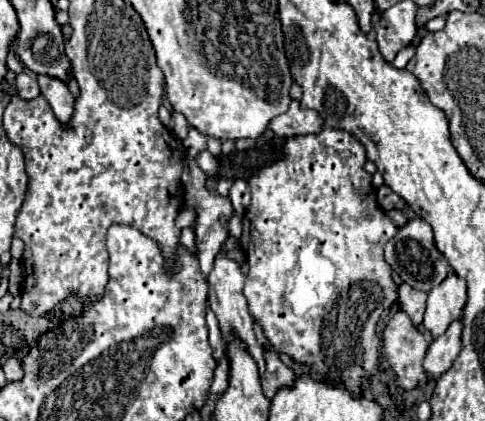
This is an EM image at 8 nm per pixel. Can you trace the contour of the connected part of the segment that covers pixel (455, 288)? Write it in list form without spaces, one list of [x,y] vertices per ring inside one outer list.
[[[448,274],[438,288],[430,290],[424,314],[424,328],[434,338],[442,336],[448,324],[462,316],[462,308],[466,306],[468,300],[466,290],[468,290],[466,282],[456,274]]]

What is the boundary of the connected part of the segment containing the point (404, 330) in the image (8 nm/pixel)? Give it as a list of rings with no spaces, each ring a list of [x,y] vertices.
[[[394,316],[384,328],[384,356],[396,374],[396,382],[400,388],[410,390],[426,380],[422,370],[422,360],[426,356],[428,344],[424,334],[420,334],[408,316]]]

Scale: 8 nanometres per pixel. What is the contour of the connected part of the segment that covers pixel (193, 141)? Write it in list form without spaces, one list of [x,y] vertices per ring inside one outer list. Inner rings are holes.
[[[190,128],[188,138],[186,138],[182,144],[184,144],[184,148],[186,148],[186,154],[188,154],[188,156],[196,156],[200,150],[204,150],[204,148],[206,148],[206,136],[204,136],[204,134],[200,134],[198,130]]]

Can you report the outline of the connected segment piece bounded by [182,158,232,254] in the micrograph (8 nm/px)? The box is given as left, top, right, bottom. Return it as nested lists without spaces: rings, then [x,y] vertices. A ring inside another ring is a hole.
[[[194,158],[184,160],[184,198],[186,206],[196,208],[196,244],[198,250],[202,246],[208,246],[206,250],[214,250],[214,254],[222,248],[224,240],[228,238],[228,220],[232,216],[232,204],[224,196],[214,196],[206,190],[206,178],[204,172],[196,166]]]

